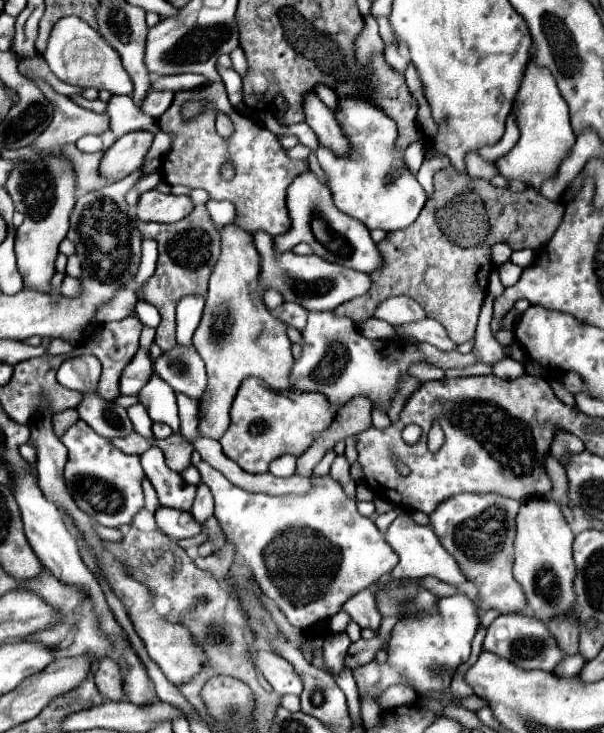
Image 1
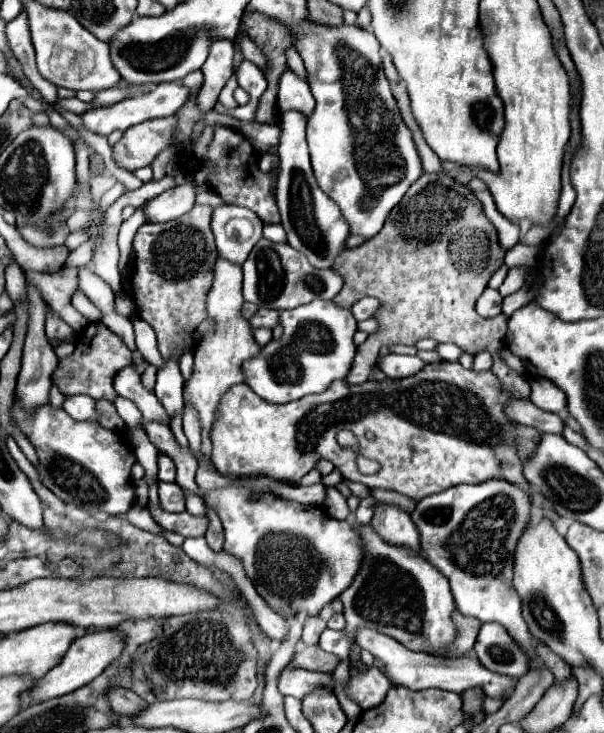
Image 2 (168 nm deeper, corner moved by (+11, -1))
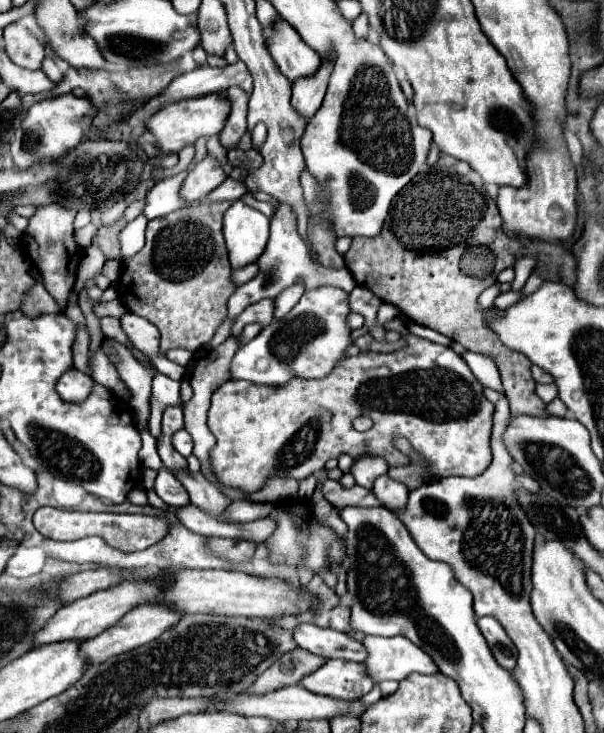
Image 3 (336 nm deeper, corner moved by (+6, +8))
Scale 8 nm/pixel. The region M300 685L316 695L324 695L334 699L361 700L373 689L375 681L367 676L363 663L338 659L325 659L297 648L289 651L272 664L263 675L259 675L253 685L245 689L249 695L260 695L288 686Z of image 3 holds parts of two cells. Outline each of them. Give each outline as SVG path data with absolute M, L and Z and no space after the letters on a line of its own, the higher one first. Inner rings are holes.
M297 648L289 651L272 664L263 675L259 675L253 685L245 689L249 695L260 695L277 689L298 685L303 677L316 671L327 659L314 656L305 649Z
M329 659L309 676L303 677L299 685L316 695L361 700L373 689L375 681L367 676L363 663Z

